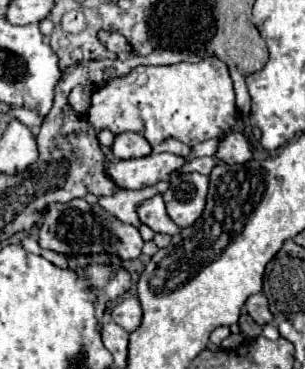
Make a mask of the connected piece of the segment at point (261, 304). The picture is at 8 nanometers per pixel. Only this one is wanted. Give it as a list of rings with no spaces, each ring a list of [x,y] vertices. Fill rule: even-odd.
[[[262,292],[252,294],[252,296],[246,300],[244,308],[248,310],[248,314],[250,314],[250,316],[254,318],[254,322],[258,322],[258,324],[268,324],[268,322],[272,320],[272,314],[270,314],[270,310],[268,310],[268,300],[264,298]]]

